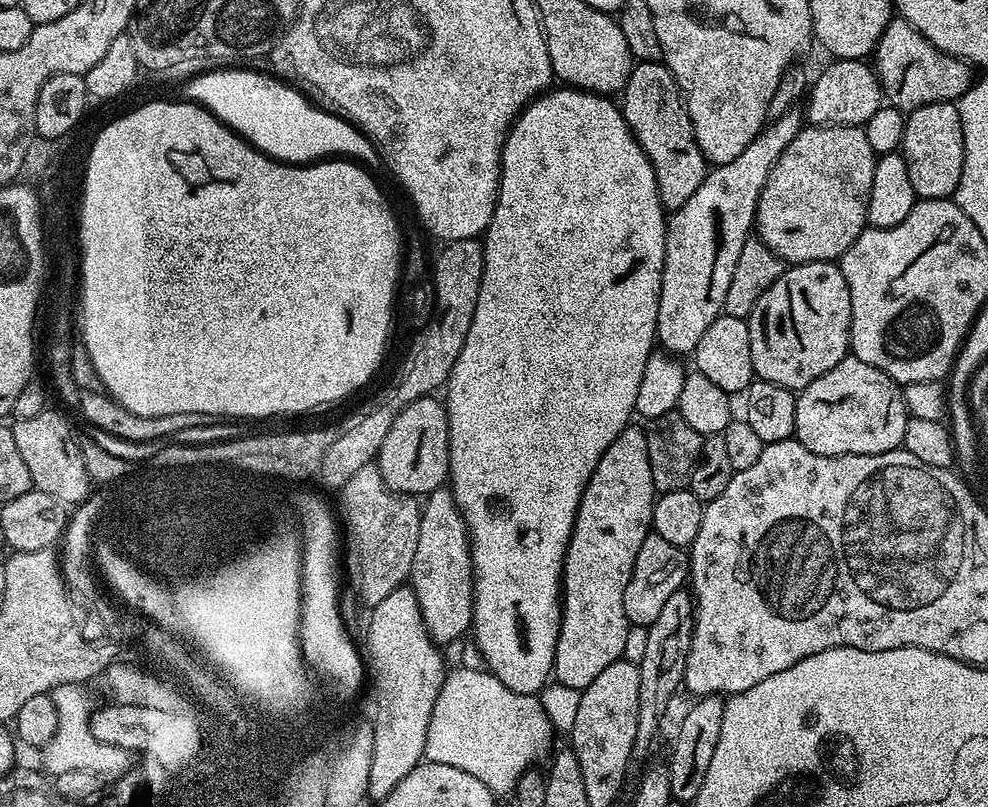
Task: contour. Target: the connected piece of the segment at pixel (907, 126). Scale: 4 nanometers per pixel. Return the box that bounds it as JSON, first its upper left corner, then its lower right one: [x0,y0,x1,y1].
[902,102,964,200]

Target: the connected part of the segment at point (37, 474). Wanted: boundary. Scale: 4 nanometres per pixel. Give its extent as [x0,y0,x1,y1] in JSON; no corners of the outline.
[11,410,90,506]

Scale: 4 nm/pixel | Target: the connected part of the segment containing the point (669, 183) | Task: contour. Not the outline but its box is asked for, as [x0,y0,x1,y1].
[622,62,706,209]

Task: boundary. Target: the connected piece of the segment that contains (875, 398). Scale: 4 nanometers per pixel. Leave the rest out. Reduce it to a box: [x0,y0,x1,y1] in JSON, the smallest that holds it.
[794,354,909,456]

